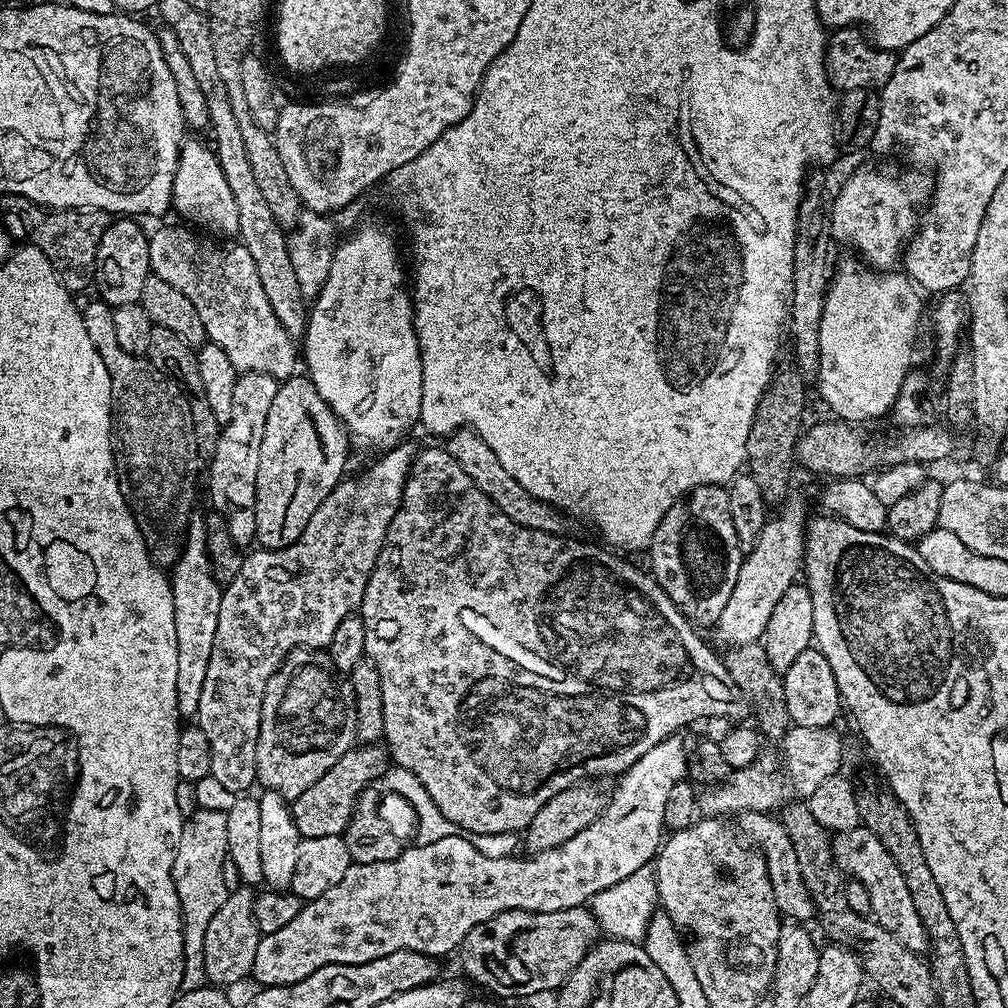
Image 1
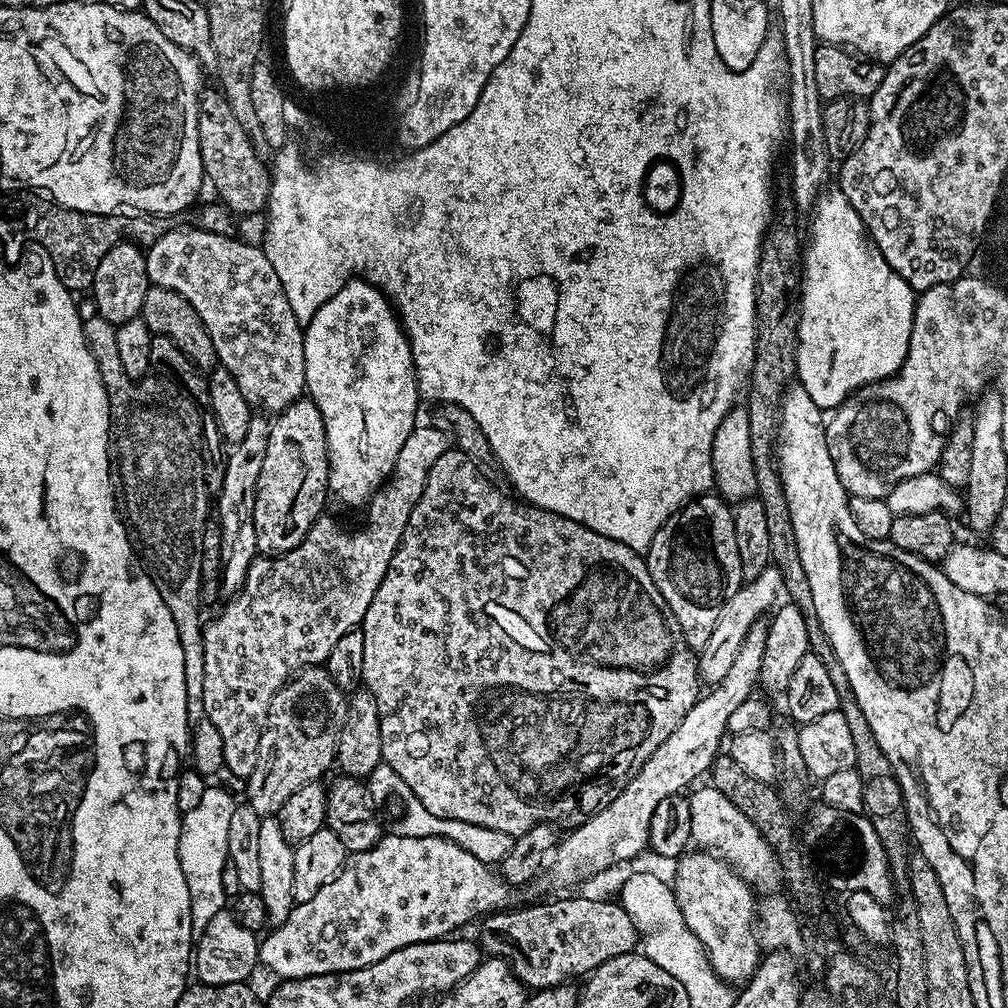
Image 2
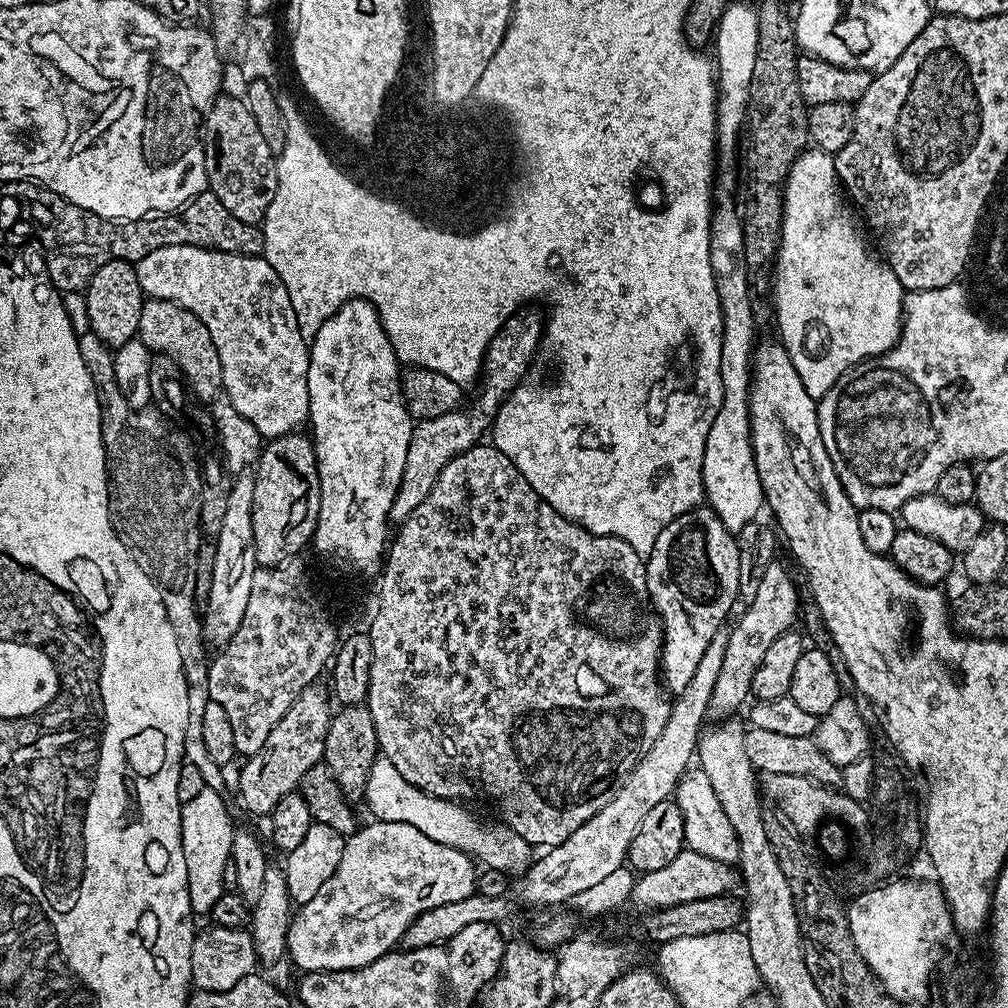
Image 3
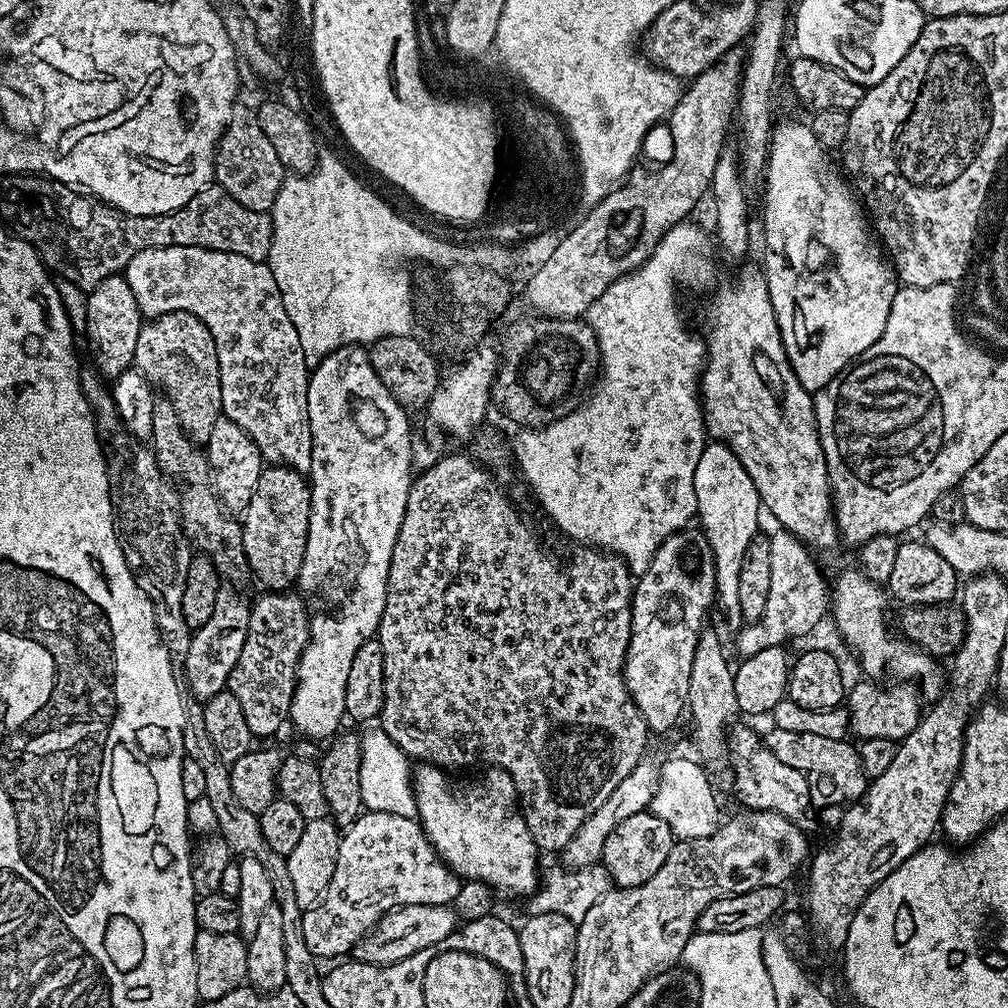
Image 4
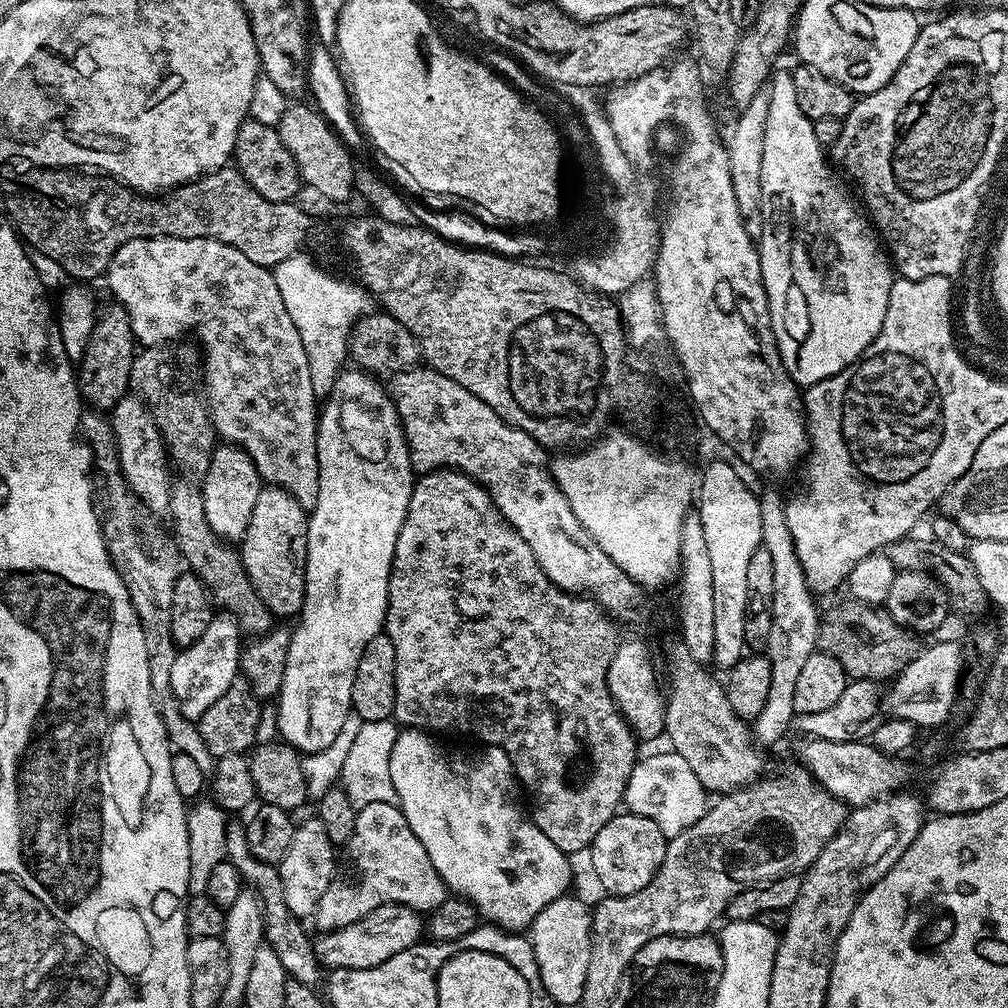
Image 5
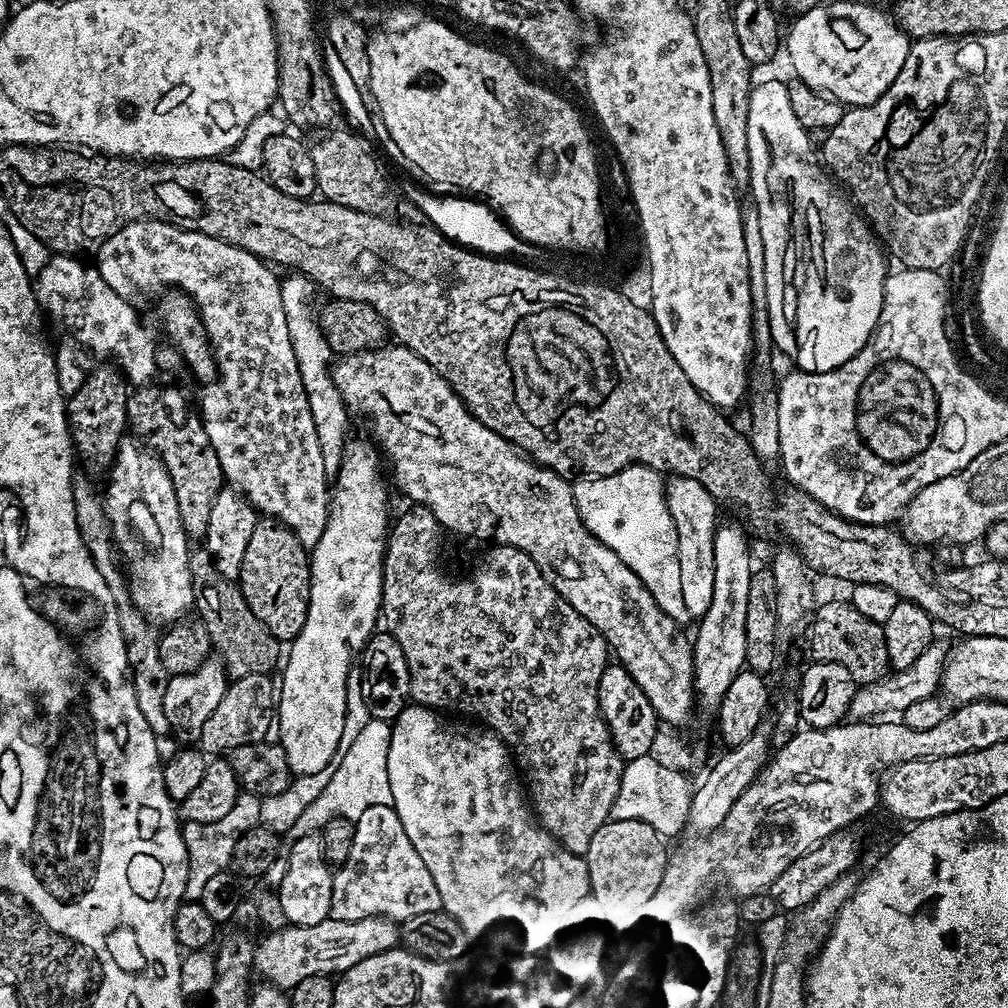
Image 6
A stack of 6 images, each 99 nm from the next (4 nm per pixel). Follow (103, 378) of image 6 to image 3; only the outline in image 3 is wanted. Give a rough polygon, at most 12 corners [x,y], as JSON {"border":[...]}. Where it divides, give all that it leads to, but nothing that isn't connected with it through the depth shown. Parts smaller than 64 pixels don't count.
{"border":[[126,260],[82,296],[90,331],[113,350],[137,339],[146,292]]}

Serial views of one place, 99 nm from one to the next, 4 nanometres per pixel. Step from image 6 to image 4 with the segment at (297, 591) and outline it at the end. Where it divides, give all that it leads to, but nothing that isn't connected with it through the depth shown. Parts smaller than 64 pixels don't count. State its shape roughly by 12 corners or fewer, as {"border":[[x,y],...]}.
{"border":[[265,467],[242,513],[248,571],[264,590],[300,579],[312,489]]}

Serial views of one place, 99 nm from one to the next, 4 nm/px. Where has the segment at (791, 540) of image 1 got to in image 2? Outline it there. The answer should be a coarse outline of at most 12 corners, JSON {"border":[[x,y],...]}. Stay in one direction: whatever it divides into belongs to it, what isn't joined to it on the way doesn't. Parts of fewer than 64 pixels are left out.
{"border":[[769,566],[718,610],[698,652],[700,678],[715,686],[777,603],[780,572]]}

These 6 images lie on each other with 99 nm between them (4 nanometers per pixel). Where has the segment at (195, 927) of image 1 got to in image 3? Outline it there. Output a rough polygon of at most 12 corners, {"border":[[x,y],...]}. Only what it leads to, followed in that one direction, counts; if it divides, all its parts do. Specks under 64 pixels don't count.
{"border":[[203,788],[180,806],[193,913],[226,891],[234,823],[225,797]]}

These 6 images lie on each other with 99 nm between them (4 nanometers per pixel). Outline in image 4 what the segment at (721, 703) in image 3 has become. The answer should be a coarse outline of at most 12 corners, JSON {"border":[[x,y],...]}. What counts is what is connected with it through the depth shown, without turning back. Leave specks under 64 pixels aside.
{"border":[[796,537],[770,542],[770,598],[741,657],[814,631],[830,592]]}

